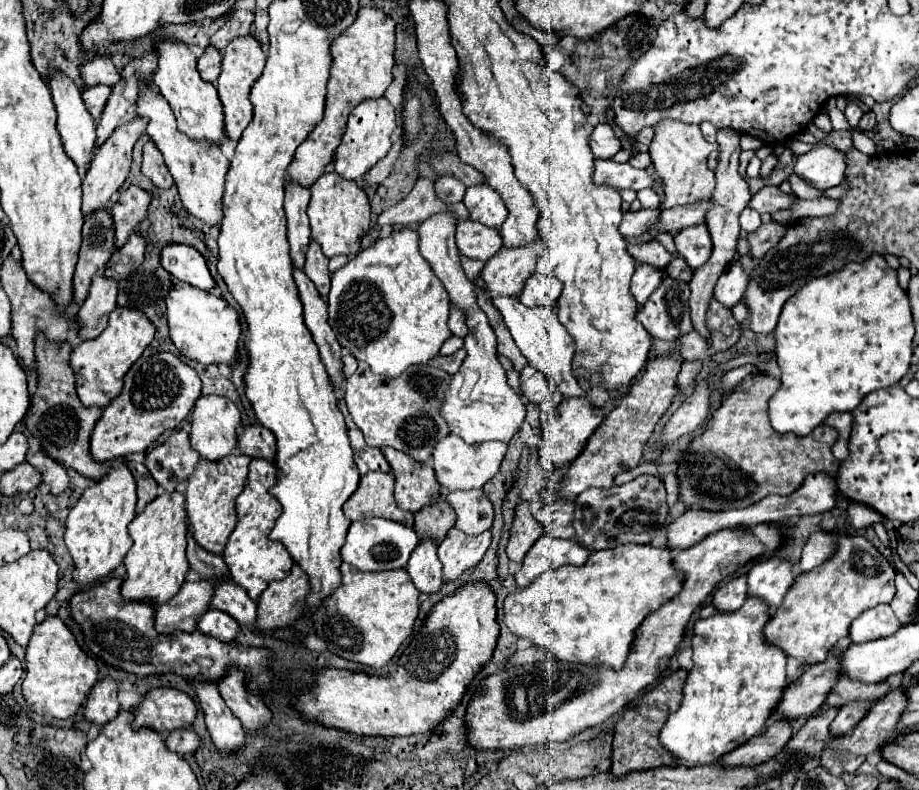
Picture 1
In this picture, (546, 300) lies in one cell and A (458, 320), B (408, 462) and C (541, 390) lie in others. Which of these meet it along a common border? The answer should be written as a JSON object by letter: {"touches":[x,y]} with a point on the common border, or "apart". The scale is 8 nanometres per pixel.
{"A":"apart","B":"apart","C":"apart"}

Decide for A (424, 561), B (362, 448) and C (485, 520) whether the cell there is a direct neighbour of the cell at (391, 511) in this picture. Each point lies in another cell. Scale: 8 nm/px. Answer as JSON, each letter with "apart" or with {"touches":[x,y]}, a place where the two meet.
{"A":"apart","B":{"touches":[377,471]},"C":"apart"}

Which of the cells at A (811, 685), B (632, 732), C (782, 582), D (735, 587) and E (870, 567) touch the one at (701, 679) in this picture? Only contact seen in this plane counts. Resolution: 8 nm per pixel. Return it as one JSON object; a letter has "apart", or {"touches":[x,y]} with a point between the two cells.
{"A":{"touches":[781,699]},"B":{"touches":[667,718]},"C":{"touches":[762,600]},"D":{"touches":[735,610]},"E":{"touches":[770,643]}}

